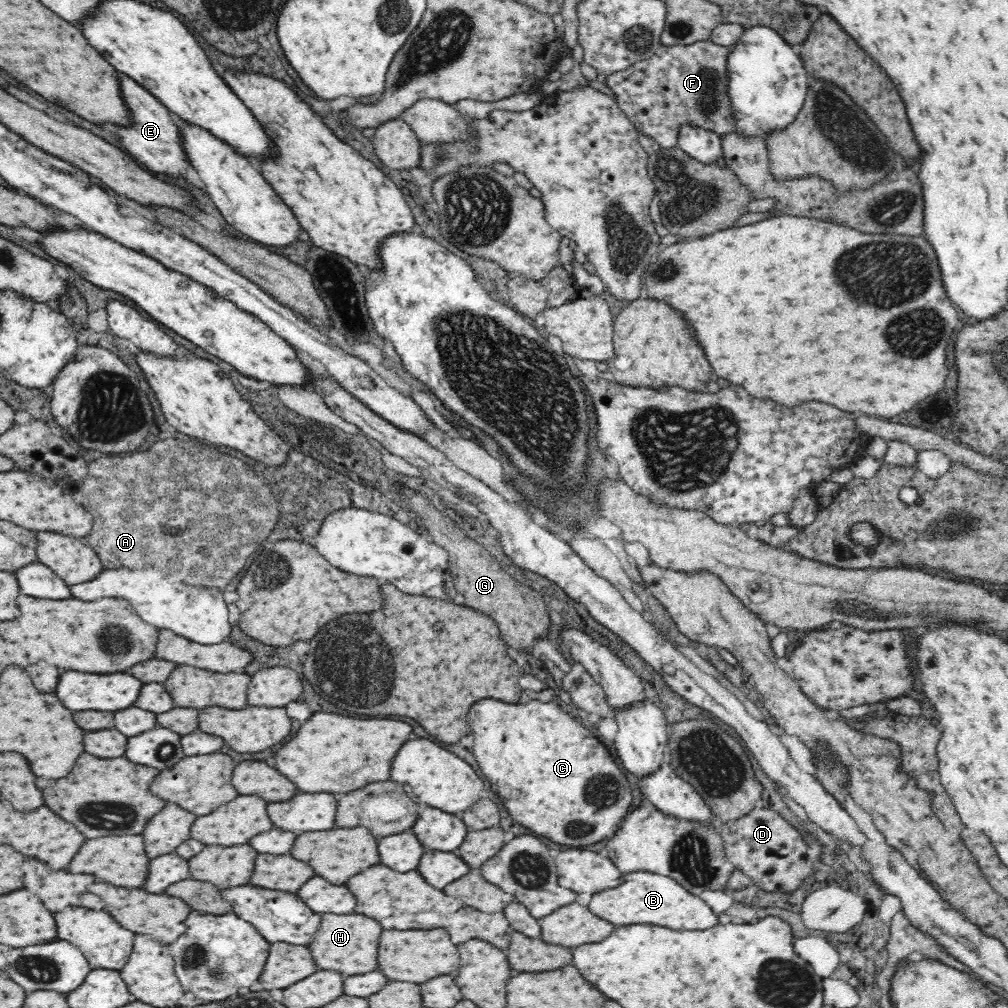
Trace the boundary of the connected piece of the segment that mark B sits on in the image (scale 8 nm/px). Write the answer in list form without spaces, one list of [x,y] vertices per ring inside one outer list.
[[[636,871],[622,874],[621,878],[624,878],[624,882],[620,886],[592,895],[588,905],[596,916],[616,927],[624,924],[655,924],[668,926],[672,930],[706,930],[719,923],[716,913],[704,900],[688,892],[672,877]]]

